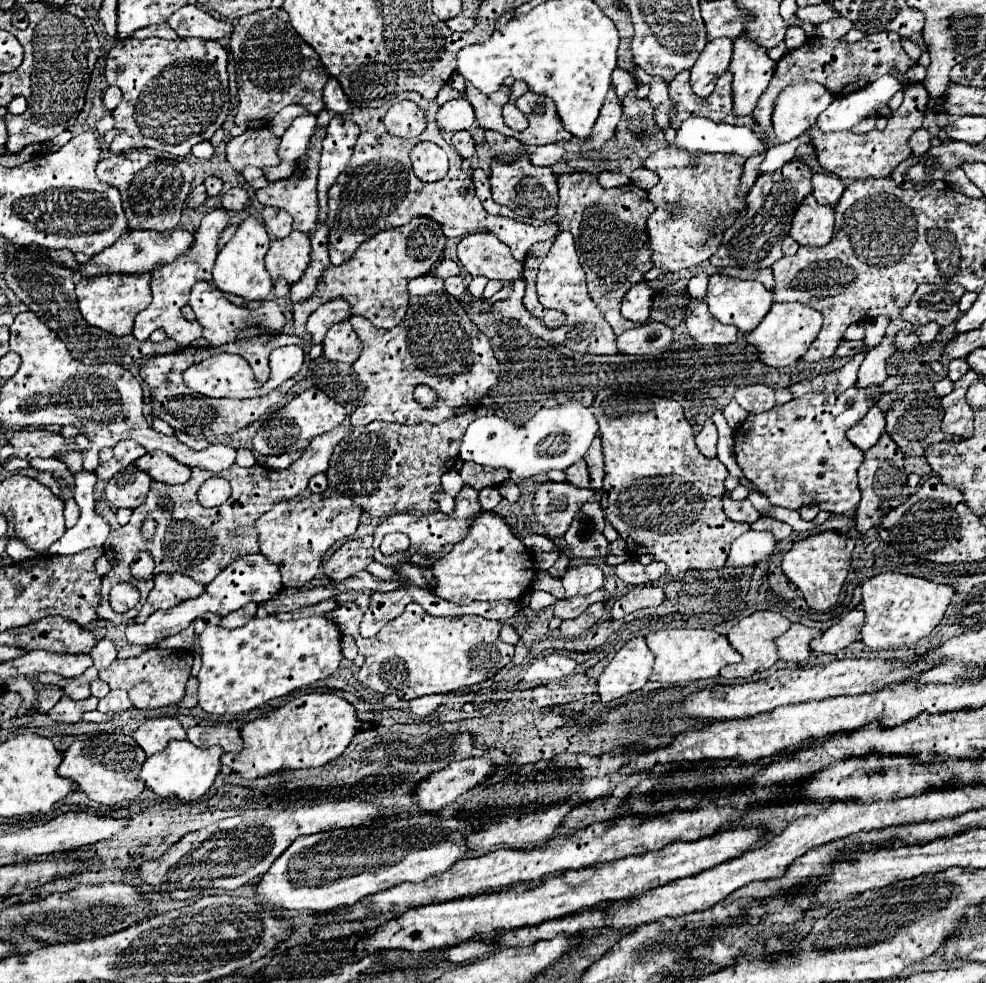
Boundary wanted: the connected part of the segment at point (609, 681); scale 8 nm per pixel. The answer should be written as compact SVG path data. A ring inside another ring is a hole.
M636 637L632 641L628 641L616 655L614 659L608 663L608 667L604 669L604 673L598 679L598 695L602 701L614 701L618 697L624 697L628 693L634 693L638 689L642 689L652 673L654 667L654 653L648 649L646 639L644 637Z

